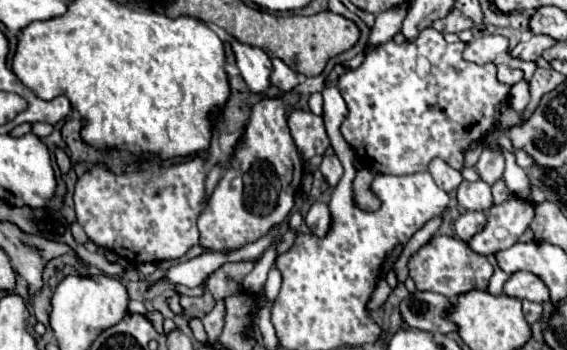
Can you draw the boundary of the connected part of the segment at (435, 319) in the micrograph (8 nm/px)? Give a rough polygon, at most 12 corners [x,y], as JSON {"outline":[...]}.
{"outline":[[414,292],[400,304],[408,326],[440,334],[458,330],[442,318],[452,302]]}

